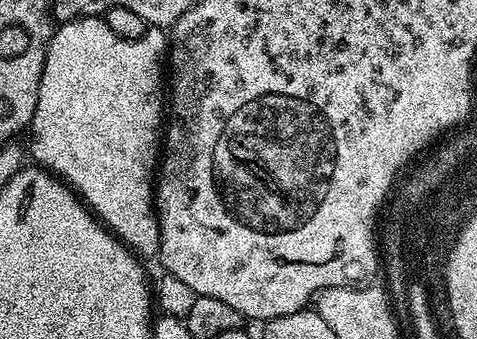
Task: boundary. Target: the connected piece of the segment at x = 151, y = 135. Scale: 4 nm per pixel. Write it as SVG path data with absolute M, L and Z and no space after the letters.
M87 16L81 20L71 20L59 25L48 39L46 58L42 66L42 78L38 90L38 102L34 106L34 114L30 125L32 132L32 156L37 165L54 173L70 185L82 197L85 205L119 239L123 240L133 252L141 257L155 257L160 250L160 221L154 207L154 173L158 168L158 149L162 144L162 113L166 108L166 96L160 93L160 68L162 72L162 57L168 50L168 36L165 29L149 27L139 40L127 40L110 30L104 18Z

